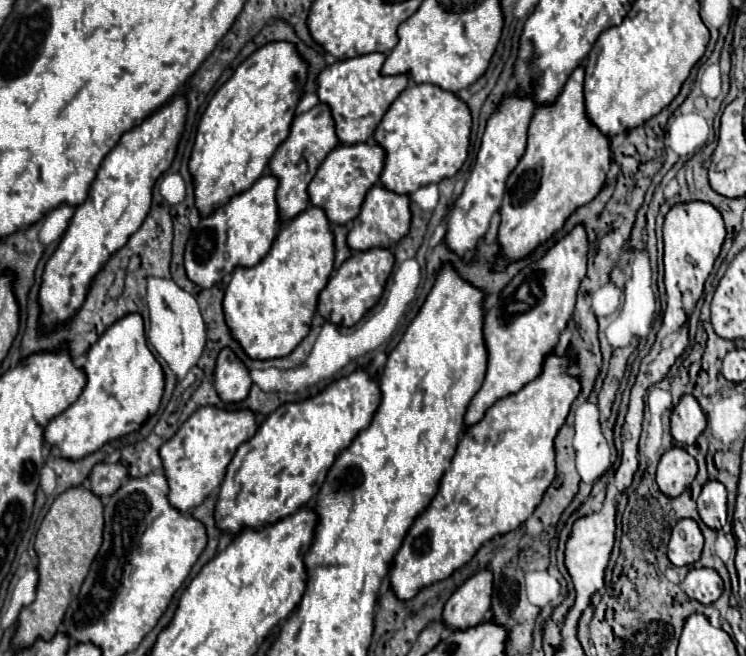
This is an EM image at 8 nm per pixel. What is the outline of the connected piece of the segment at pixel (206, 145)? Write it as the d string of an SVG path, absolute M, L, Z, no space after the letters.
M271 42L251 54L215 92L199 120L189 158L195 206L201 216L209 216L263 176L267 162L289 136L301 98L299 84L305 82L305 76L307 64L297 54L295 46L289 42Z

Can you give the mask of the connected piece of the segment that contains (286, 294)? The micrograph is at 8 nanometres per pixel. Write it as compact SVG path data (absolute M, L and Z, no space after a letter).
M309 208L281 226L269 254L253 268L235 268L225 290L223 312L231 336L253 360L291 354L309 334L319 292L333 272L333 236L321 208Z

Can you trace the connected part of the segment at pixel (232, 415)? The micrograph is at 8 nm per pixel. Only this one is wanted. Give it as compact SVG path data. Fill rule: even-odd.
M203 406L195 410L181 428L159 448L159 458L163 462L163 470L169 482L167 500L179 512L189 514L195 506L199 506L207 496L215 494L219 484L223 482L225 470L235 454L235 450L253 438L257 426L253 412L249 410L221 410L215 406Z

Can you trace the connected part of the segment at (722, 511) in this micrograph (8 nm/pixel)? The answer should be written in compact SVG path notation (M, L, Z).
M707 480L703 484L703 490L697 498L697 510L701 520L713 528L719 530L725 524L727 518L727 490L717 480Z

